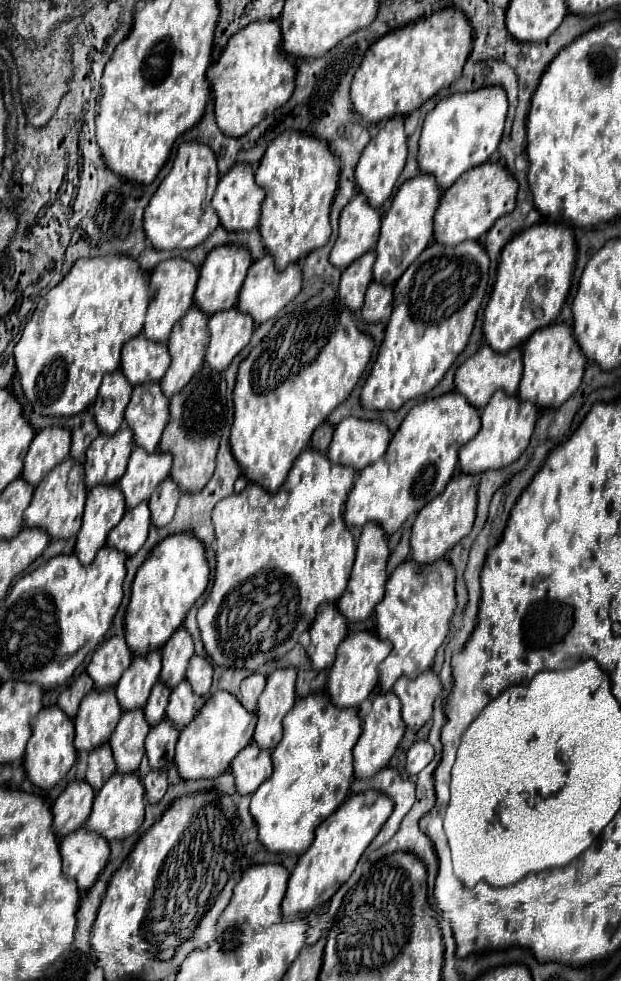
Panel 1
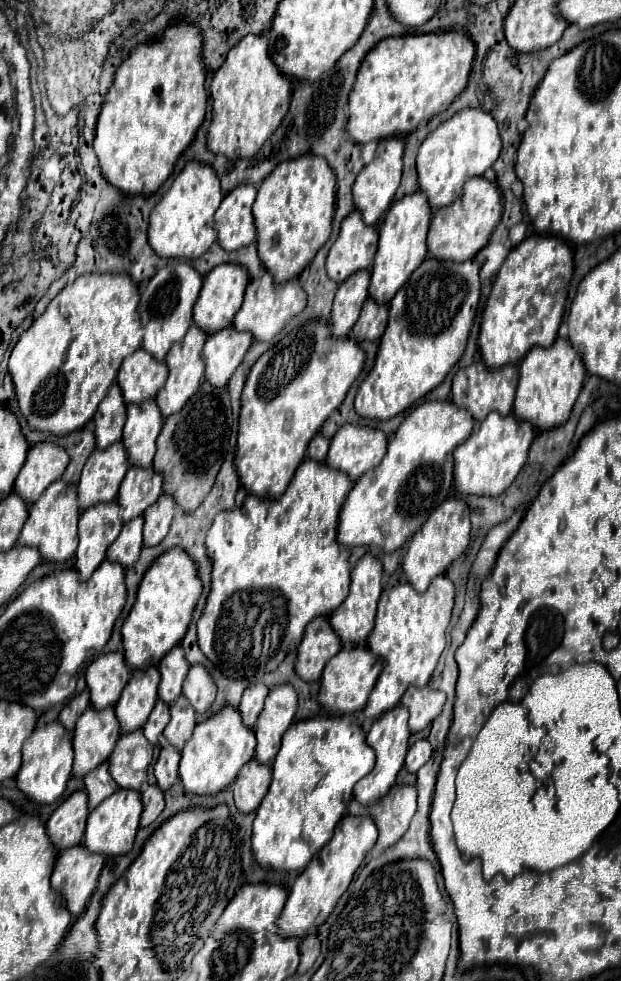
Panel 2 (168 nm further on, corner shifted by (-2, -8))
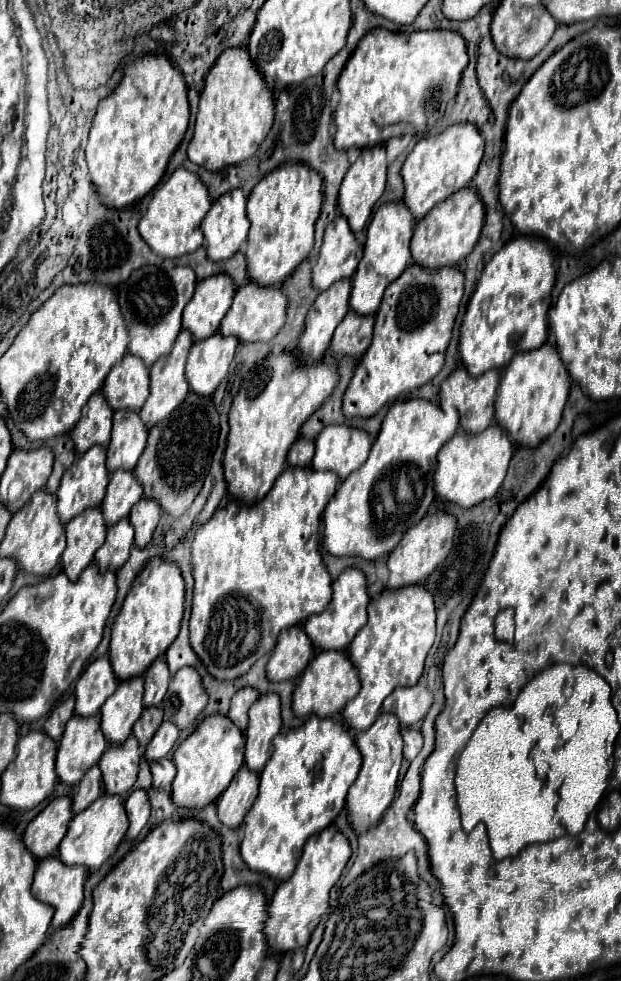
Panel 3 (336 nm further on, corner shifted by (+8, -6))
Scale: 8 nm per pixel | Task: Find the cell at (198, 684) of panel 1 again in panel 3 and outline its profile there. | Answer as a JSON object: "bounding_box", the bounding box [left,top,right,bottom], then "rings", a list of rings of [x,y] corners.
{"bounding_box":[168,666,208,730],"rings":[[[190,666],[180,668],[172,676],[172,682],[170,682],[170,688],[168,688],[168,698],[180,700],[180,708],[176,708],[174,716],[170,718],[180,730],[194,726],[198,714],[204,710],[204,706],[208,702],[208,694],[202,688],[200,676]]]}

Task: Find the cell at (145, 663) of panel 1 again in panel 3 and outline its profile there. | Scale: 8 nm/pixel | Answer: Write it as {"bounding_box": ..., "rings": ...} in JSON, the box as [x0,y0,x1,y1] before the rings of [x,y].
{"bounding_box":[100,676,144,744],"rings":[[[142,676],[120,682],[114,696],[110,696],[110,700],[106,700],[106,704],[102,706],[102,712],[100,712],[102,714],[102,718],[100,718],[102,732],[104,732],[106,740],[110,740],[112,744],[122,744],[122,740],[126,740],[132,734],[132,726],[144,710],[142,696],[144,696],[144,678]]]}

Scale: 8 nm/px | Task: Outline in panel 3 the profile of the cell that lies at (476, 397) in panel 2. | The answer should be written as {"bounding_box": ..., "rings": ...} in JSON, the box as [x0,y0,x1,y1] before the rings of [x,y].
{"bounding_box":[440,368,500,434],"rings":[[[456,368],[440,386],[440,406],[454,406],[460,412],[460,428],[466,434],[484,432],[494,422],[494,398],[498,390],[500,374],[498,370],[490,370],[478,378],[472,378],[464,368]]]}

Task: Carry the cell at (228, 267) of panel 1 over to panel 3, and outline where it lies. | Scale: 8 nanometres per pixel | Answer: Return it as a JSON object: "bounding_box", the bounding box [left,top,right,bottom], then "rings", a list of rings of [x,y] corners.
{"bounding_box":[184,276,234,340],"rings":[[[210,276],[198,282],[194,298],[186,306],[184,312],[184,328],[190,330],[194,340],[204,340],[218,332],[222,318],[226,316],[232,298],[234,298],[234,284],[230,276]]]}

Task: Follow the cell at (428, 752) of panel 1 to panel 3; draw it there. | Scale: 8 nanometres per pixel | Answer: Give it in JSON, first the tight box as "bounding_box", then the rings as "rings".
{"bounding_box":[402,728,422,762],"rings":[[[406,728],[402,730],[402,738],[404,738],[404,758],[410,762],[414,760],[414,756],[418,756],[422,748],[422,732],[416,728]]]}

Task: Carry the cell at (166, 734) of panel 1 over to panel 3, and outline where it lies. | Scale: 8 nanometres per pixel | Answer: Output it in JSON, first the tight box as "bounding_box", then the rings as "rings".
{"bounding_box":[150,758,176,788],"rings":[[[168,758],[152,762],[150,770],[152,770],[152,788],[164,788],[164,786],[172,784],[172,780],[176,776],[176,766]]]}

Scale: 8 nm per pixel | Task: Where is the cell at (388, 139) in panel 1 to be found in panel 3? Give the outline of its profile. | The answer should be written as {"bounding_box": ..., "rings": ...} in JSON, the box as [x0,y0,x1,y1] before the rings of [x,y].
{"bounding_box":[338,146,386,232],"rings":[[[384,146],[362,148],[358,160],[346,172],[342,186],[340,186],[340,194],[338,194],[338,208],[340,208],[342,216],[346,216],[350,228],[354,232],[364,230],[366,222],[372,216],[374,204],[378,202],[378,198],[384,192],[384,186],[386,186],[386,148]]]}

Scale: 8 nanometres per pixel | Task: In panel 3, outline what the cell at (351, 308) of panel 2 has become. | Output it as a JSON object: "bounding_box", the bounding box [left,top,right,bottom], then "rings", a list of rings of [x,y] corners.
{"bounding_box":[296,280,350,364],"rings":[[[340,280],[328,290],[320,292],[314,300],[306,316],[304,332],[296,346],[296,352],[304,364],[314,364],[326,354],[334,328],[344,320],[346,312],[350,310],[350,290],[350,280]]]}

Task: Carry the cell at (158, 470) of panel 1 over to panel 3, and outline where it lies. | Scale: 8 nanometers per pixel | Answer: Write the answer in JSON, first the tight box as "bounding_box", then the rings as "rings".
{"bounding_box":[102,470,142,526],"rings":[[[116,470],[110,474],[110,484],[102,500],[102,514],[108,526],[126,518],[130,508],[142,498],[142,486],[128,470]]]}

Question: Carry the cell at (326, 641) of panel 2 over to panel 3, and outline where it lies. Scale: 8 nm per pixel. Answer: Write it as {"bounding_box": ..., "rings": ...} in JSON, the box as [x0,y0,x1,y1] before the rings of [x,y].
{"bounding_box":[266,626,314,682],"rings":[[[302,626],[286,628],[278,634],[278,644],[266,664],[266,678],[270,682],[296,680],[314,656],[314,646]]]}

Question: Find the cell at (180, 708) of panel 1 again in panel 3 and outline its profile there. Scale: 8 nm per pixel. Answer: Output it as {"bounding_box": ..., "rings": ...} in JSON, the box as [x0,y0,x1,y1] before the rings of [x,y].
{"bounding_box":[144,722,180,762],"rings":[[[164,722],[164,724],[158,728],[158,732],[154,734],[154,738],[150,740],[150,744],[146,746],[144,758],[146,758],[148,762],[154,762],[154,760],[158,760],[158,758],[164,758],[164,756],[172,750],[172,746],[176,744],[178,732],[180,732],[180,730],[178,730],[172,722]]]}

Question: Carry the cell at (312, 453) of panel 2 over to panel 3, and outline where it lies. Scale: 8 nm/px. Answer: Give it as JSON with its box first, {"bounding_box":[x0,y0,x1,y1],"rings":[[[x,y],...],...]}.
{"bounding_box":[288,438,314,468],"rings":[[[298,438],[288,452],[288,464],[308,468],[312,464],[312,456],[314,456],[314,442]]]}

